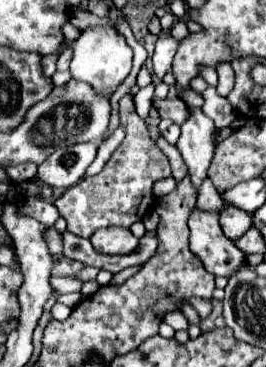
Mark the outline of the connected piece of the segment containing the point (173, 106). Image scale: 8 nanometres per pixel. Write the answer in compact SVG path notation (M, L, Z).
M154 98L154 106L158 108L162 118L170 118L178 126L180 126L180 122L188 120L188 114L190 114L190 108L180 98L172 98L172 100L168 100L168 98L166 100L156 100Z

